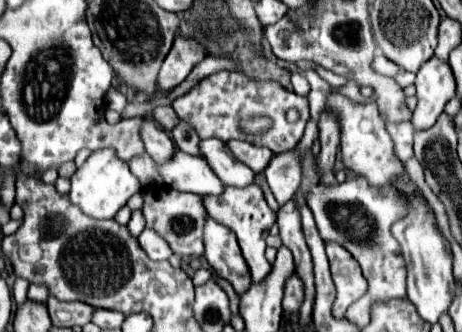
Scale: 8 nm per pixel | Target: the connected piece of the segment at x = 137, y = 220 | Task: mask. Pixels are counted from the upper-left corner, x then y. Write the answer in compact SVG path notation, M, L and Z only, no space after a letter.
M136 210L136 212L132 212L132 218L128 222L128 232L138 238L142 230L144 230L144 216L142 216L140 210Z

